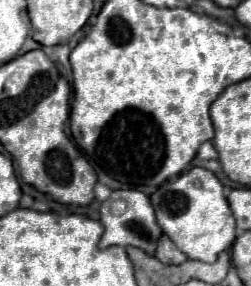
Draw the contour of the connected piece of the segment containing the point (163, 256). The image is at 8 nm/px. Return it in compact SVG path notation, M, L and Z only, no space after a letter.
M162 236L158 242L158 250L156 250L156 258L162 260L162 264L184 264L188 258L172 244L172 240L168 236Z

